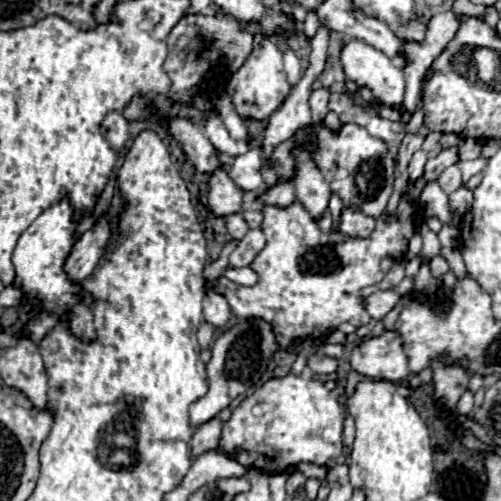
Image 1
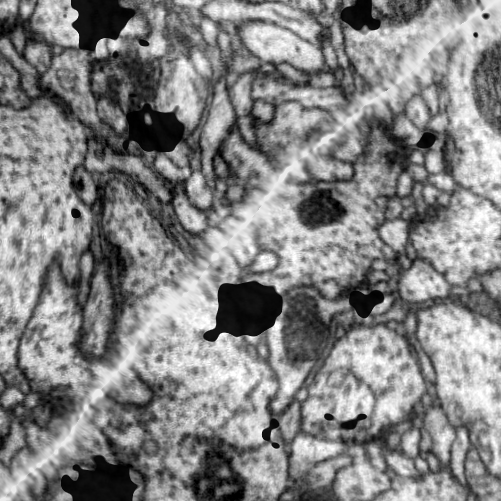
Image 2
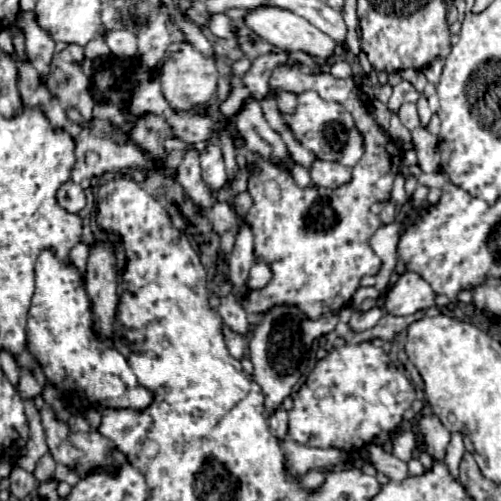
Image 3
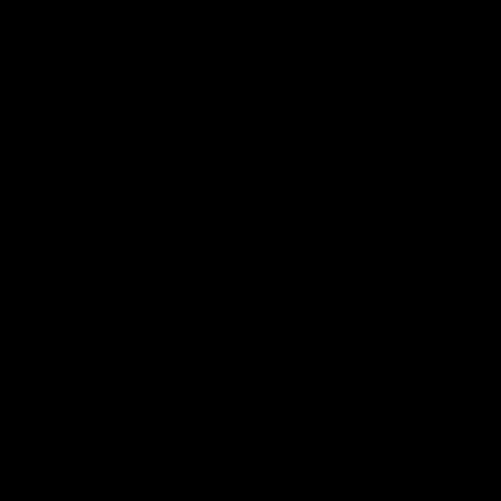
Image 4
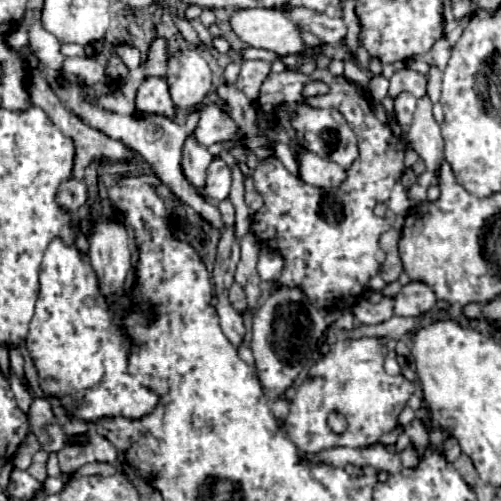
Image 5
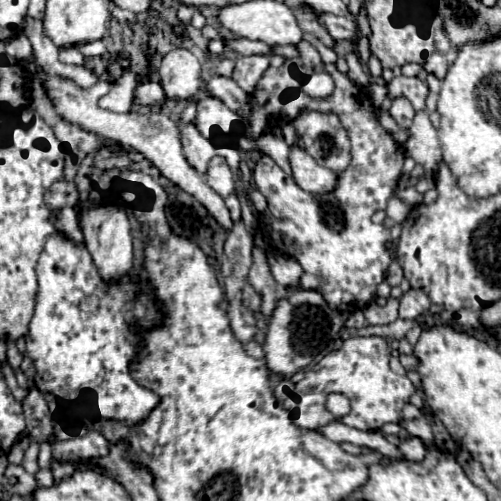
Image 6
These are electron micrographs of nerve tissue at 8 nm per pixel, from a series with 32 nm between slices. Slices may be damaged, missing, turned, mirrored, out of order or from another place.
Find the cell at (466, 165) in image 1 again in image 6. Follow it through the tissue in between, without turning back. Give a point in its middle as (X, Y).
(424, 146)

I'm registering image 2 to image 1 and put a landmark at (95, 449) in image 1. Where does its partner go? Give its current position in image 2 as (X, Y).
(193, 496)

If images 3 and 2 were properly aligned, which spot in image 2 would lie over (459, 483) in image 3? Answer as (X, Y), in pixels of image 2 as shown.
(463, 480)

